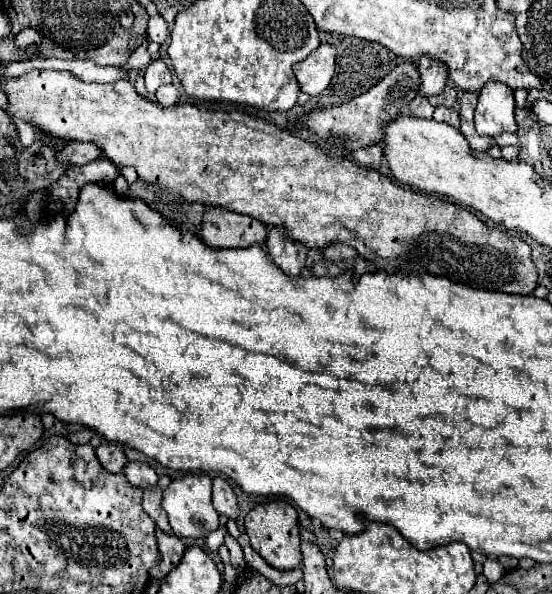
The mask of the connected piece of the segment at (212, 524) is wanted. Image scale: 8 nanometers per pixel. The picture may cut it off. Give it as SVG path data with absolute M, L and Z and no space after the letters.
M185 475L181 479L173 479L171 485L163 491L163 509L167 511L171 529L177 537L205 539L219 527L219 515L211 505L211 487L213 481L209 475Z

